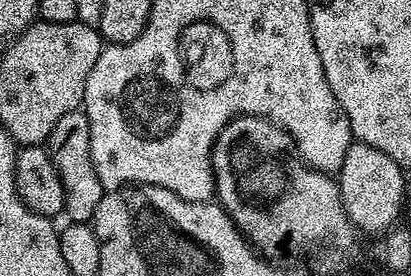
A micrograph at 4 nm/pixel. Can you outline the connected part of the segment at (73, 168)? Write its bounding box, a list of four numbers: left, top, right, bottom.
[47,109,103,223]

